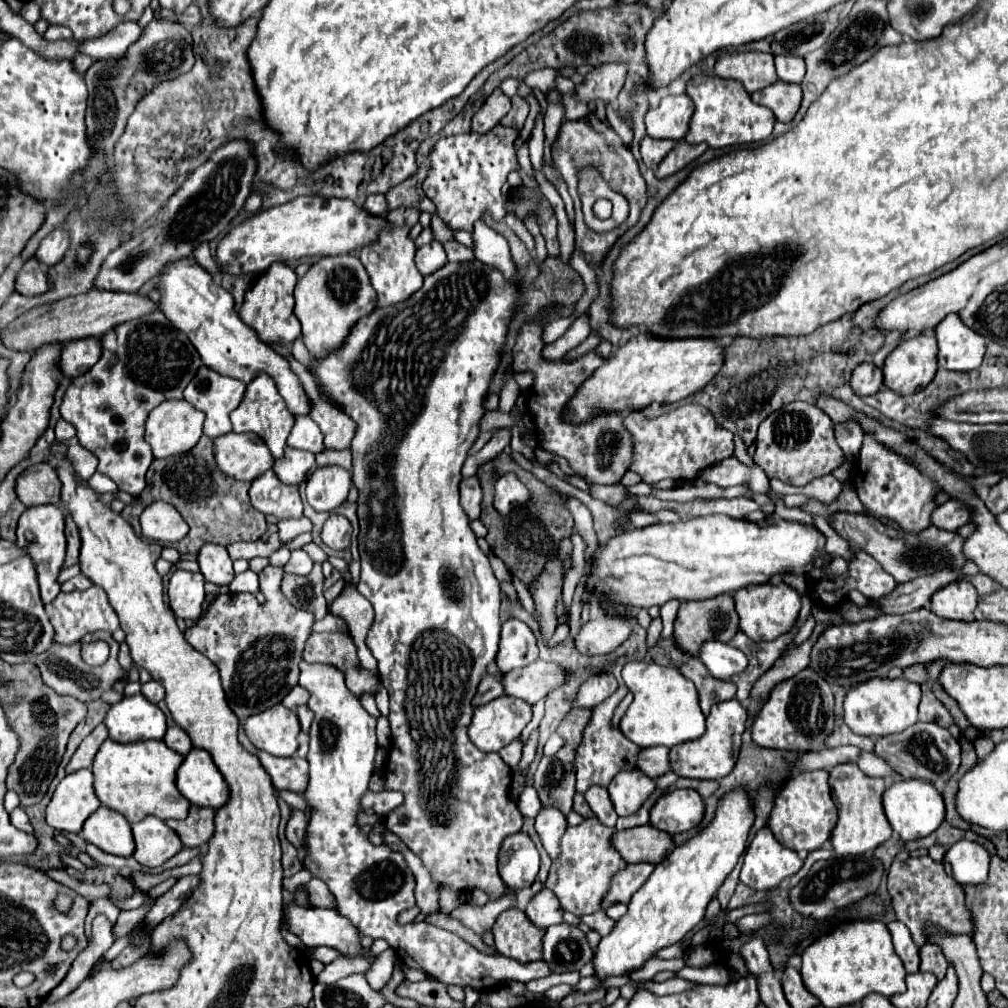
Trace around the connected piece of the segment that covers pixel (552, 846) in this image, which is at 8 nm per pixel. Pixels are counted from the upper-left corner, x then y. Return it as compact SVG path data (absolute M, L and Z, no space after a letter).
M542 807L536 815L536 831L540 833L544 849L554 859L558 855L558 841L566 831L566 815L558 807Z

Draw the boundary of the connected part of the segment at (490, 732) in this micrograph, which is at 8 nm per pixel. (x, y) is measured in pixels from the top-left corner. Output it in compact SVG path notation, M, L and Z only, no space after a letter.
M502 695L474 709L468 737L480 751L500 751L520 737L530 719L532 707L524 699Z

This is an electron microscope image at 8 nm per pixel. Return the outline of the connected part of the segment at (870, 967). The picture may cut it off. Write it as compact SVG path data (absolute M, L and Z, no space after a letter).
M842 923L834 935L826 935L826 939L818 939L814 947L802 951L800 975L806 989L826 1007L854 1005L868 993L890 997L906 991L906 971L884 923Z

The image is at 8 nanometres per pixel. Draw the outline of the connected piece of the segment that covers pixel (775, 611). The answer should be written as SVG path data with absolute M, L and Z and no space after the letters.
M784 581L780 583L764 583L758 587L746 587L742 591L734 591L734 601L736 601L736 611L740 615L740 629L756 641L772 641L786 631L794 627L798 621L798 613L802 607L802 597L800 593L786 585Z

